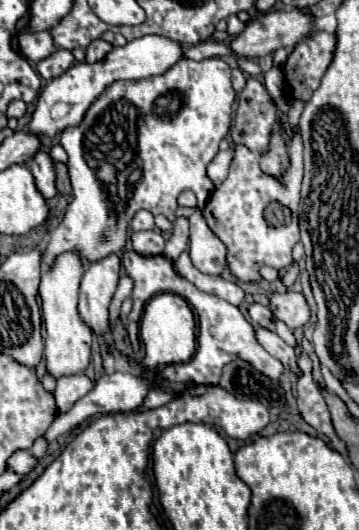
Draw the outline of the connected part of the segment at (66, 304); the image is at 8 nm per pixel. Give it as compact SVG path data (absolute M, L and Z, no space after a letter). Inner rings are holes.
M63 253L57 257L55 265L43 273L39 295L43 299L43 321L45 321L45 363L47 373L55 379L61 379L65 375L79 375L87 369L89 357L91 357L91 341L93 335L79 321L77 313L77 297L79 297L79 283L83 277L83 261L75 257L75 253Z

